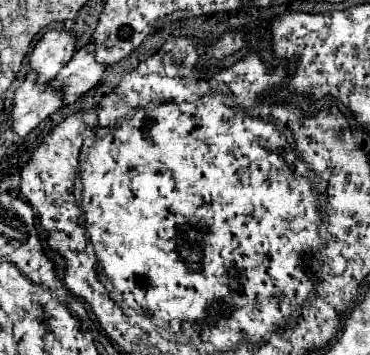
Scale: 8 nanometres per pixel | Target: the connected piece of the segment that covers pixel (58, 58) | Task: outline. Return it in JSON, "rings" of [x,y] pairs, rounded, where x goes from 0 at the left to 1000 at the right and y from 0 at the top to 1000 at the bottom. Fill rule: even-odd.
{"rings":[[[143,82],[127,87],[95,127],[84,149],[84,200],[100,200],[100,228],[132,234],[154,217],[154,206],[186,177],[203,149],[208,99],[186,82]]]}

